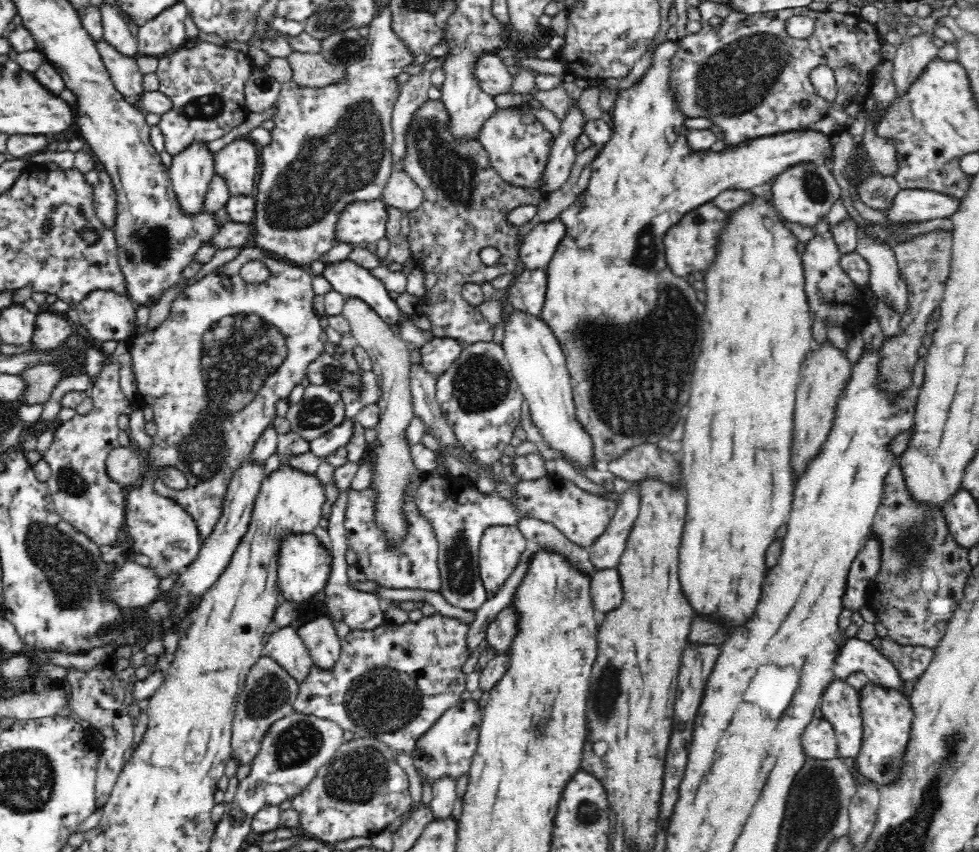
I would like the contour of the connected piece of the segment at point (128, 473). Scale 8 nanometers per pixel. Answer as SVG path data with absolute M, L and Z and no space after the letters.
M120 446L109 450L105 467L110 480L123 486L137 483L142 474L138 454L130 447Z

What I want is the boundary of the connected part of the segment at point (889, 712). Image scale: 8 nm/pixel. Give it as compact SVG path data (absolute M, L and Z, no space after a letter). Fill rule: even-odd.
M869 680L858 690L860 714L863 722L863 745L856 757L862 777L871 778L879 784L888 784L896 778L896 768L901 752L908 742L908 732L913 716L907 692L900 692Z

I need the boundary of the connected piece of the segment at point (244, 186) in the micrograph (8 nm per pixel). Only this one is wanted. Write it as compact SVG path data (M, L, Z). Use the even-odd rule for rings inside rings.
M238 138L213 156L215 172L227 180L231 196L256 192L260 154L253 141Z

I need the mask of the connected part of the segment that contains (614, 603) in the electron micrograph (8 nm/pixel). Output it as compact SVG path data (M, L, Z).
M618 568L598 569L590 578L589 584L591 604L599 616L620 606L623 587Z

